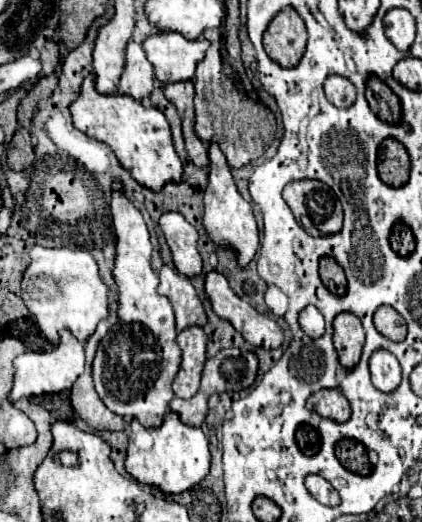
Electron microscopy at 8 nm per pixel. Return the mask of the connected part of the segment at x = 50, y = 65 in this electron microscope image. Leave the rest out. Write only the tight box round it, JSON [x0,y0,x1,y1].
[41,40,59,76]

